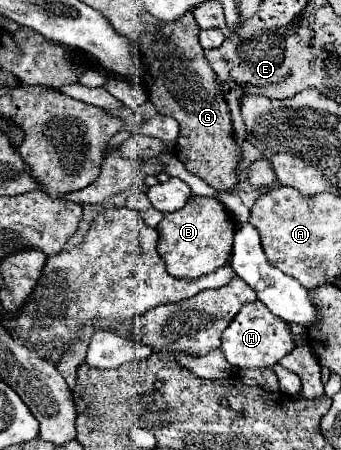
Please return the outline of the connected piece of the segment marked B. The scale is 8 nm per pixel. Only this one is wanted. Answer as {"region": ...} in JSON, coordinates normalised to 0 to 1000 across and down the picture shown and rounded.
{"region":[[[566,433],[537,464],[478,478],[472,496],[460,500],[460,553],[501,611],[513,611],[519,620],[578,620],[672,584],[683,549],[683,509],[689,496],[636,442]]]}

